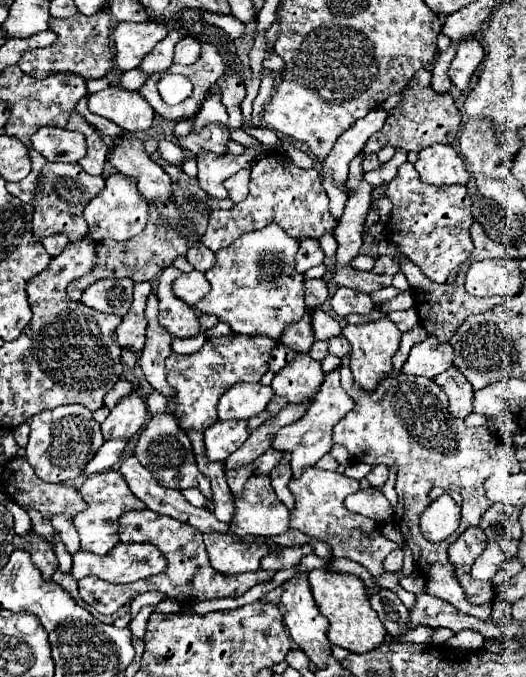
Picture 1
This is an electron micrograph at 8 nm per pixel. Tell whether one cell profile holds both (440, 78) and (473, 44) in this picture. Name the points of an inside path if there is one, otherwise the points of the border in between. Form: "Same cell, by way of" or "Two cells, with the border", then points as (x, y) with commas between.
Two cells, with the border (453, 90), (452, 81), (448, 76), (448, 68), (454, 56), (456, 56), (458, 46), (462, 40)

